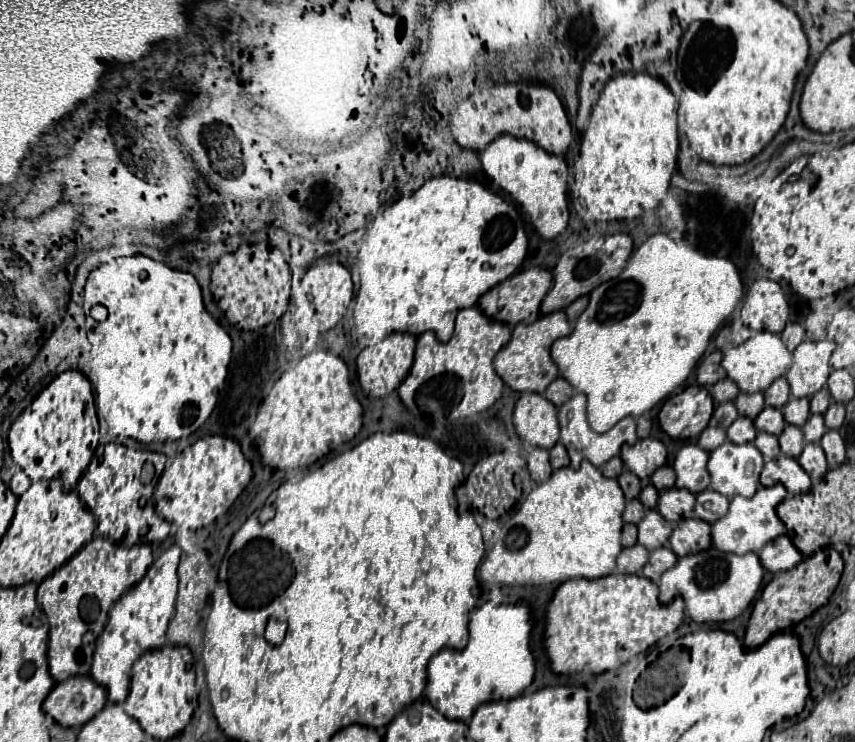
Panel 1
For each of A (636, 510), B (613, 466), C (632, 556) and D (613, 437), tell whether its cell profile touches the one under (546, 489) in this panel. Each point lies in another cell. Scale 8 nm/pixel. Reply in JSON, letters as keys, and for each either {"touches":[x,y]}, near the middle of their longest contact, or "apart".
{"A":{"touches":[623,512]},"B":{"touches":[606,475]},"C":{"touches":[617,556]},"D":{"touches":[585,460]}}

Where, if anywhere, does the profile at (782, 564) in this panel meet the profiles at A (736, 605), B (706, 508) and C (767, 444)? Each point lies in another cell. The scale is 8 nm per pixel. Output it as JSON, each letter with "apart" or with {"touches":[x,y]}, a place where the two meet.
{"A":{"touches":[761,562]},"B":"apart","C":"apart"}

